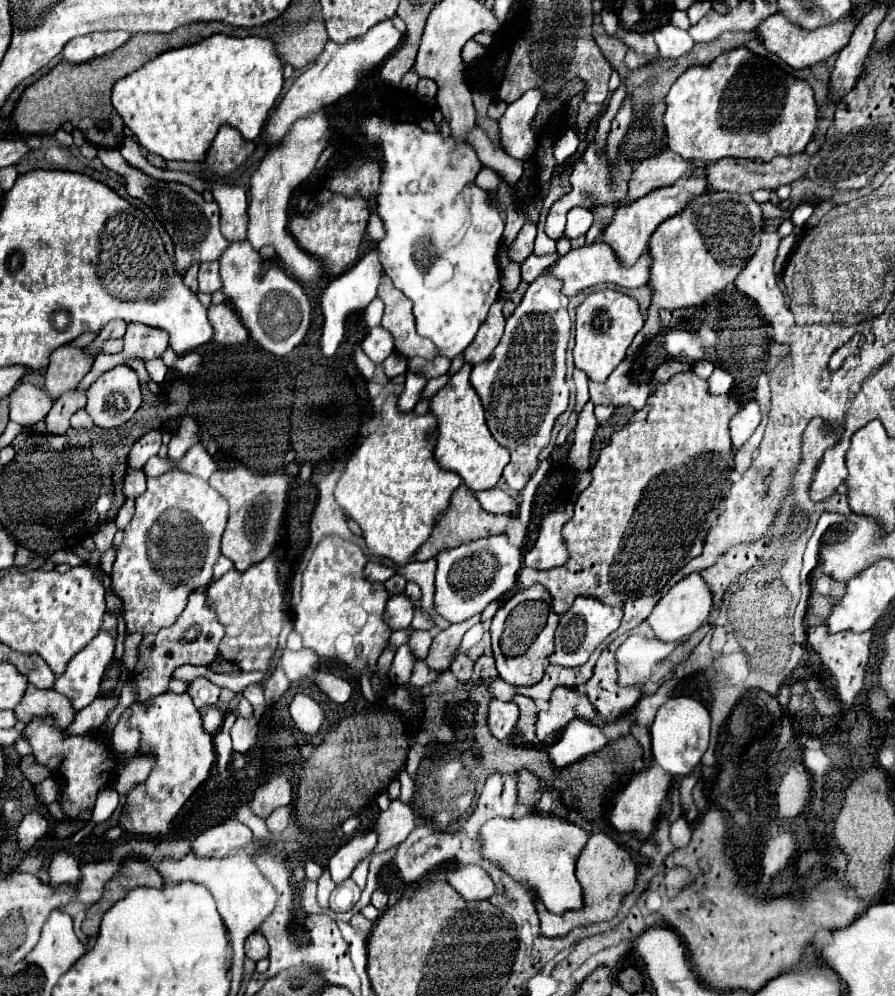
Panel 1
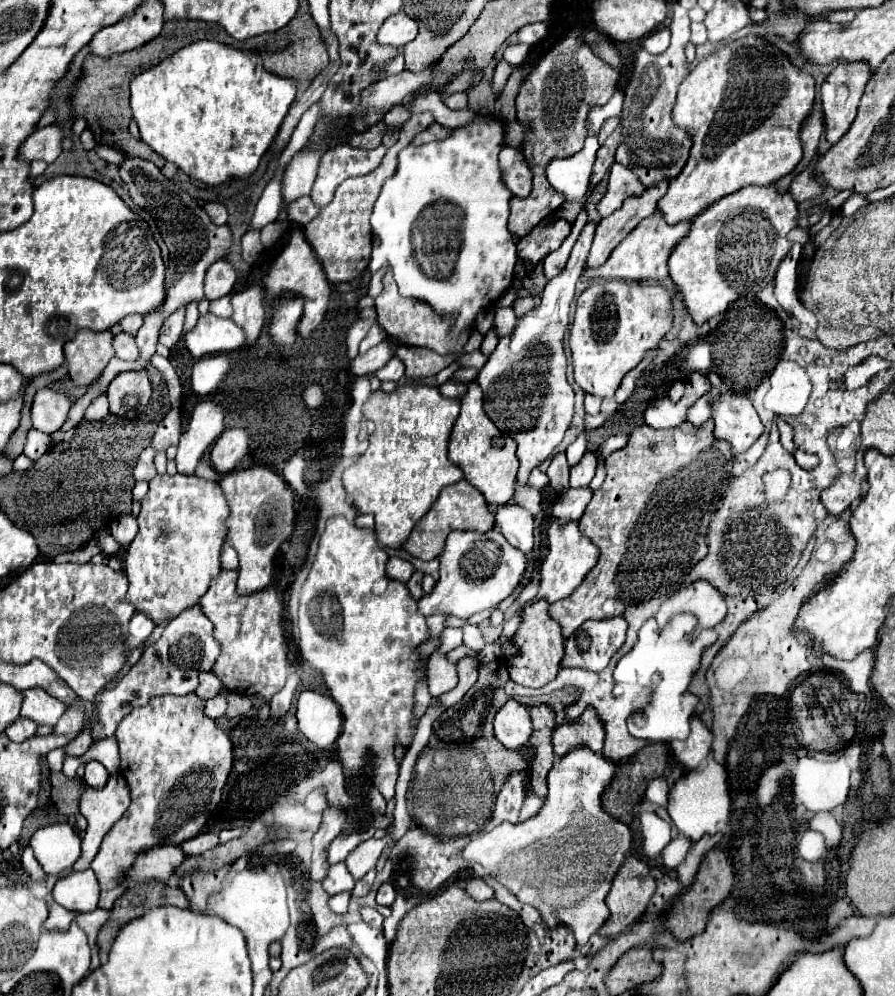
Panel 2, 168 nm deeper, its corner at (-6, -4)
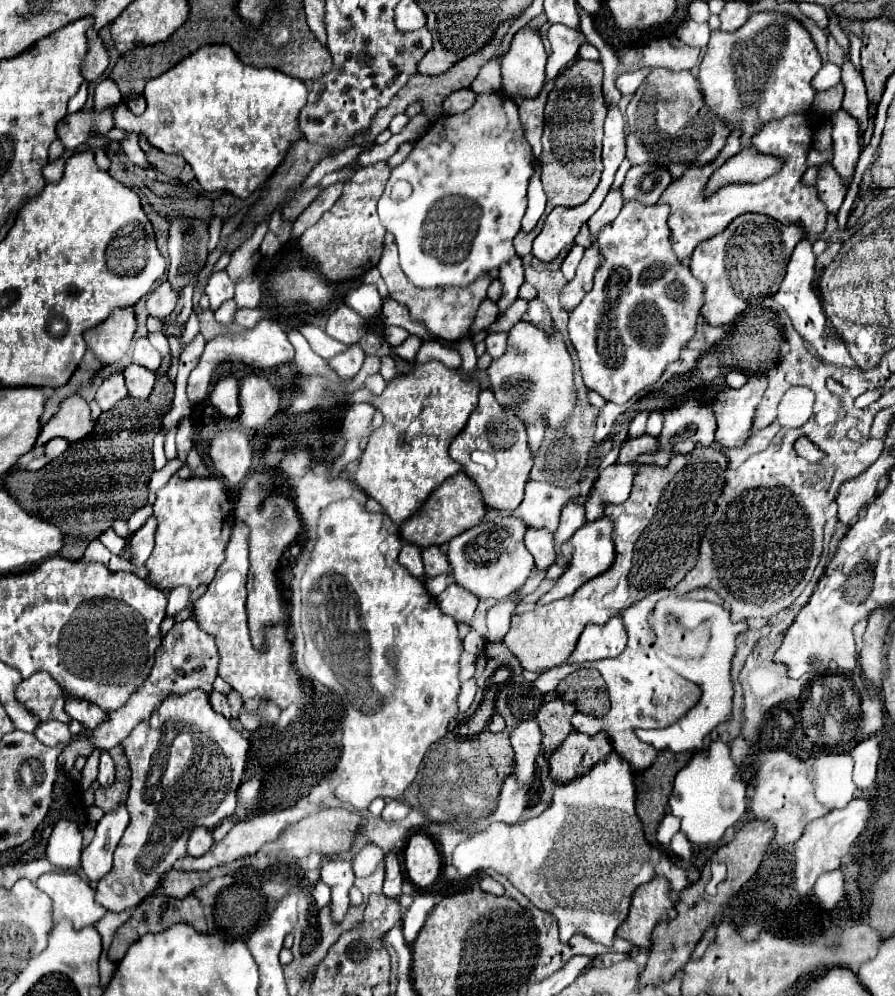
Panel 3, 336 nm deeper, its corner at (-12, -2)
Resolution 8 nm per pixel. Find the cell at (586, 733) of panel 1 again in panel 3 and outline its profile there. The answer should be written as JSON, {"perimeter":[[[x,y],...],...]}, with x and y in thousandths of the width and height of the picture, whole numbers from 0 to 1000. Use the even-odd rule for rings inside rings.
{"perimeter":[[[684,756],[679,764],[666,768],[657,778],[637,784],[635,788],[621,788],[619,794],[617,808],[603,820],[577,828],[547,826],[539,834],[525,838],[507,852],[505,868],[516,881],[543,872],[568,881],[574,891],[581,893],[601,913],[612,915],[623,923],[628,947],[635,947],[639,939],[648,937],[666,947],[682,951],[686,947],[688,933],[702,921],[708,895],[733,881],[733,874],[726,866],[728,848],[722,844],[717,826],[708,812],[711,790],[706,770],[702,764],[691,760],[691,756]]]}

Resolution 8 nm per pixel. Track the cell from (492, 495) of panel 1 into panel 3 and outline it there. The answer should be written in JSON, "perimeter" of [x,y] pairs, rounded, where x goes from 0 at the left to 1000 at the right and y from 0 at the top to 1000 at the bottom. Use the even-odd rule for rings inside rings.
{"perimeter":[[[590,531],[585,543],[588,543],[590,553],[599,561],[599,571],[612,573],[612,569],[621,563],[617,539],[612,539],[612,535],[608,535],[608,531]]]}

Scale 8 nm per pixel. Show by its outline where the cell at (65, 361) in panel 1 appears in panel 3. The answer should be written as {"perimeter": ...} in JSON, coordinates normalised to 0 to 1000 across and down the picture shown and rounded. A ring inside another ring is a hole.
{"perimeter":[[[139,308],[127,310],[118,322],[98,330],[94,334],[94,340],[98,344],[98,350],[105,352],[105,356],[116,366],[125,366],[132,364],[136,356],[143,352],[150,334],[152,334],[150,308]]]}

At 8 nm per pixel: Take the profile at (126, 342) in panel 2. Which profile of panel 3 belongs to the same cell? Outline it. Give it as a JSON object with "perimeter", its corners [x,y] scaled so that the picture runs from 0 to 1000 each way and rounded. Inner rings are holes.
{"perimeter":[[[163,338],[152,342],[147,358],[150,358],[150,364],[154,364],[154,366],[168,370],[168,372],[174,372],[179,368],[179,362],[181,362],[179,354],[168,346],[168,342]]]}

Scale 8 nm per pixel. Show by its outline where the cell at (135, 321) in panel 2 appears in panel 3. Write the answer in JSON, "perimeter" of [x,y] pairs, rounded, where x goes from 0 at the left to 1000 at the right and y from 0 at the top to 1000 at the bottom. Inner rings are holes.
{"perimeter":[[[183,280],[168,296],[163,302],[163,310],[168,316],[174,316],[179,320],[192,316],[197,312],[197,304],[199,304],[201,294],[190,286],[188,280]]]}

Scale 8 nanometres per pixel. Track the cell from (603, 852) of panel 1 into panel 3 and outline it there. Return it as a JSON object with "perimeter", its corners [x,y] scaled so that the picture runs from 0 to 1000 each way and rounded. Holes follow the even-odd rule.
{"perimeter":[[[731,881],[726,887],[711,893],[706,901],[706,913],[702,917],[702,925],[693,929],[688,935],[691,941],[704,945],[711,951],[726,953],[728,951],[728,935],[737,925],[746,925],[753,913],[753,905],[749,903],[749,885],[744,881]]]}

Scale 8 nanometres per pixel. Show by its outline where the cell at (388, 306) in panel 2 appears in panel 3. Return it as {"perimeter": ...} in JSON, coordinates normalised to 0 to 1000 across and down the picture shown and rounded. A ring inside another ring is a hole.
{"perimeter":[[[436,246],[429,250],[427,260],[422,264],[422,270],[425,270],[425,274],[427,274],[427,278],[436,290],[436,298],[440,302],[454,306],[458,310],[460,320],[476,324],[476,328],[483,334],[487,334],[489,338],[494,338],[498,342],[509,342],[525,332],[530,318],[532,318],[532,312],[534,312],[534,306],[539,304],[539,300],[543,300],[543,290],[550,284],[550,276],[543,274],[518,290],[512,290],[512,288],[505,288],[505,290],[492,290],[492,288],[489,290],[469,290],[469,288],[460,286],[456,282],[456,278],[451,276],[451,272],[447,270],[442,246]]]}

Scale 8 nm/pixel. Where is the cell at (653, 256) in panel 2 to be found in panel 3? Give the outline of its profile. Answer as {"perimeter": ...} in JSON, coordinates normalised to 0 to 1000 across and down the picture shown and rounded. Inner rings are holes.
{"perimeter":[[[898,111],[898,113],[889,113],[889,115],[880,115],[874,119],[865,119],[865,121],[856,121],[842,136],[840,136],[840,148],[847,154],[854,156],[865,156],[874,160],[874,170],[849,182],[849,184],[825,184],[825,186],[809,186],[804,188],[800,194],[796,194],[793,198],[787,196],[789,184],[796,178],[796,174],[807,168],[816,158],[820,158],[829,144],[827,144],[827,136],[829,130],[818,130],[809,150],[804,152],[804,156],[793,162],[787,168],[778,168],[778,170],[766,170],[766,174],[762,174],[762,178],[758,178],[755,182],[751,182],[751,186],[740,194],[737,202],[746,204],[751,208],[751,214],[746,218],[749,230],[751,230],[751,246],[753,246],[753,254],[760,258],[760,262],[766,262],[773,252],[789,240],[798,238],[800,234],[809,232],[822,218],[831,216],[831,214],[849,214],[856,218],[863,218],[876,226],[894,226],[898,236],[916,236],[923,230],[923,220],[925,220],[925,212],[921,202],[914,196],[912,188],[903,188],[896,184],[896,176],[901,174],[901,156],[907,150],[909,144],[909,130],[923,121],[923,117],[918,117],[914,111]]]}

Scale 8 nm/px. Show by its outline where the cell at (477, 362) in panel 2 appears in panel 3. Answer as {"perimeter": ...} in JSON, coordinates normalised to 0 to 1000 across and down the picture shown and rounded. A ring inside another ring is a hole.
{"perimeter":[[[547,334],[543,338],[543,352],[550,356],[550,360],[556,360],[565,354],[568,348],[568,334]]]}

